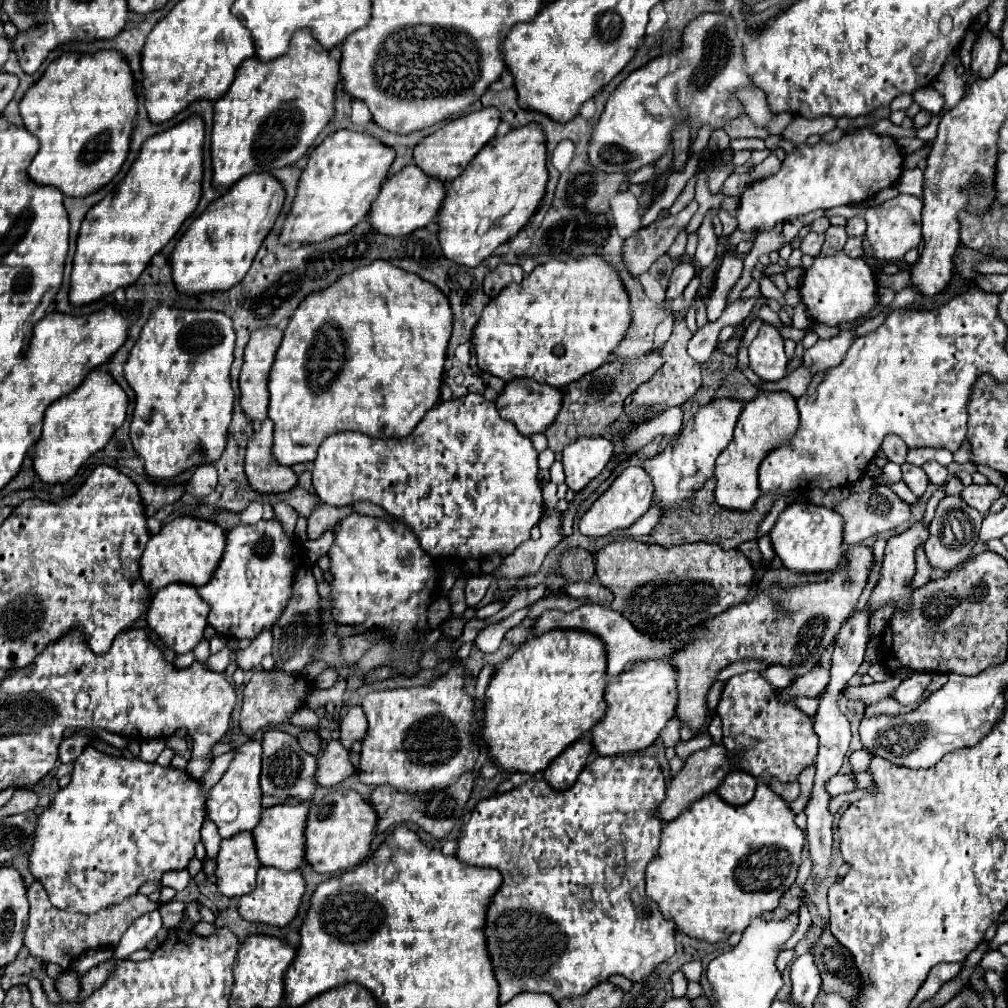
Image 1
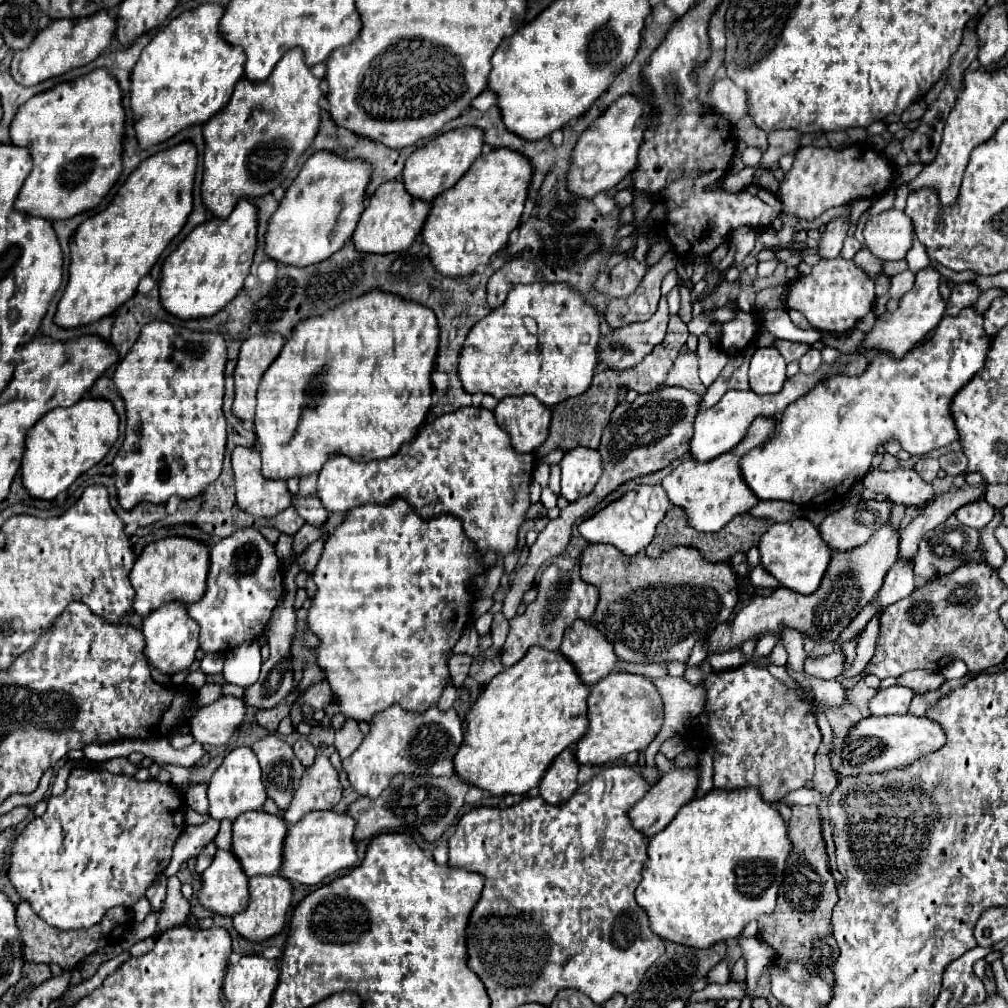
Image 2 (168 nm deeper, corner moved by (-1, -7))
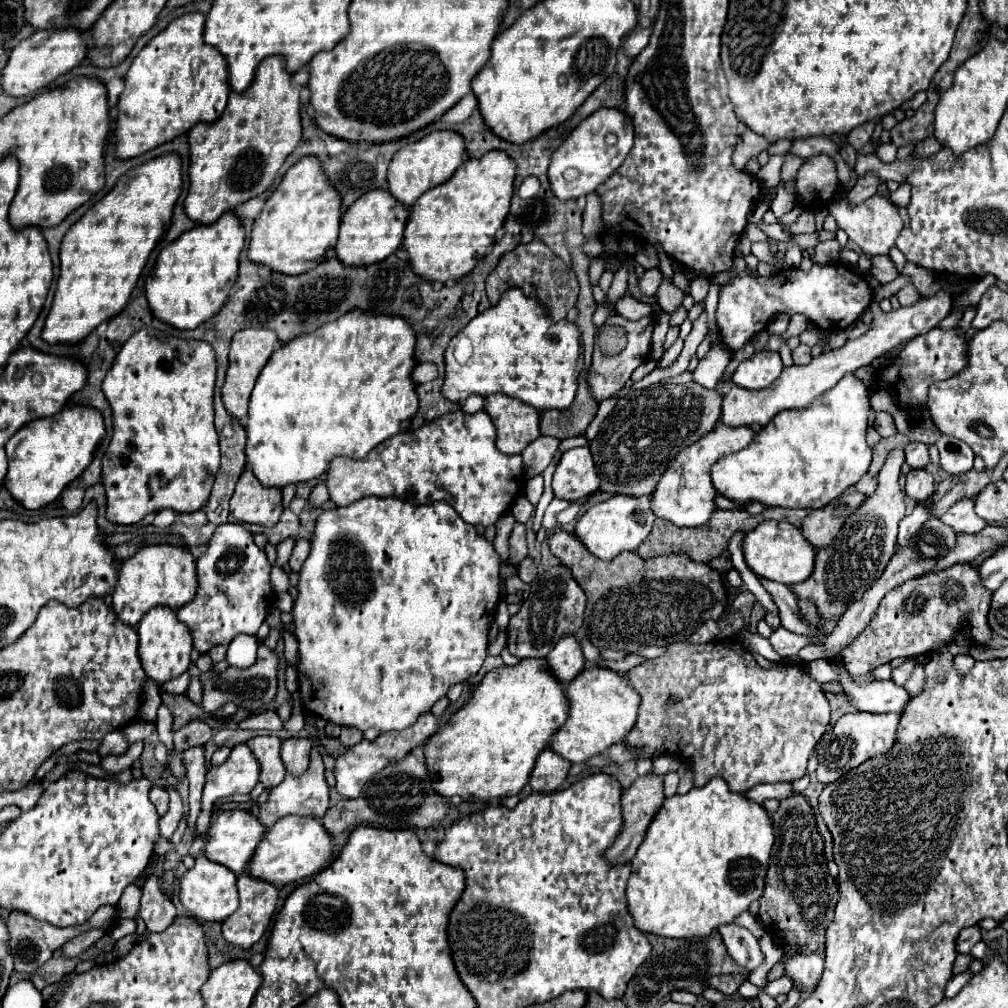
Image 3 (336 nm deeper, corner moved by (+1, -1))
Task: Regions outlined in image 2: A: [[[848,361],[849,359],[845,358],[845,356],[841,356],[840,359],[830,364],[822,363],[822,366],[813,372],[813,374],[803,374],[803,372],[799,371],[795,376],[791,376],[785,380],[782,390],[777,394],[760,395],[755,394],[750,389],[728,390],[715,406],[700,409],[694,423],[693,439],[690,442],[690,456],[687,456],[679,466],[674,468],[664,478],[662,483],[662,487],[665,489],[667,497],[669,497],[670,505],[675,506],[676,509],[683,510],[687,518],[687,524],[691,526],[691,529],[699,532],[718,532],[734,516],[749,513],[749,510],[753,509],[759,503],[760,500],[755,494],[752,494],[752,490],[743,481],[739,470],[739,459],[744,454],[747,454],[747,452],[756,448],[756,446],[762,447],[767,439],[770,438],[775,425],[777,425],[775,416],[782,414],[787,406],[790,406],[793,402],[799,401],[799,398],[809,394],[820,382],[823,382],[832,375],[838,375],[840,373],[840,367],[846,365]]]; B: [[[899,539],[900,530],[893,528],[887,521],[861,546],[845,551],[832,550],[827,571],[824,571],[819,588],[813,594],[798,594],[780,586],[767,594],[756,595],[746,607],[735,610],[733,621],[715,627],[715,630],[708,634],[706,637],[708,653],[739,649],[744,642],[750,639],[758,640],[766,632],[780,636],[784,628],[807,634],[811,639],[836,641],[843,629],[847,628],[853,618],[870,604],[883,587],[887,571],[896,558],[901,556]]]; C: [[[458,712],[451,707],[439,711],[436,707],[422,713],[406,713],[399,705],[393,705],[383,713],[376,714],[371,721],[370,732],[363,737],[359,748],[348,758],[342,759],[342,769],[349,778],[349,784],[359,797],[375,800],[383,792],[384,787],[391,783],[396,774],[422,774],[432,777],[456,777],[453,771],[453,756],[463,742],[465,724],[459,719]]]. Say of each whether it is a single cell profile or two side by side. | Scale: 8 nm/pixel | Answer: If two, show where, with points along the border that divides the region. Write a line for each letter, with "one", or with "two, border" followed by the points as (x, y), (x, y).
A: two, border (774, 417), (758, 416), (736, 445), (709, 460), (700, 461), (690, 456)
B: one
C: one

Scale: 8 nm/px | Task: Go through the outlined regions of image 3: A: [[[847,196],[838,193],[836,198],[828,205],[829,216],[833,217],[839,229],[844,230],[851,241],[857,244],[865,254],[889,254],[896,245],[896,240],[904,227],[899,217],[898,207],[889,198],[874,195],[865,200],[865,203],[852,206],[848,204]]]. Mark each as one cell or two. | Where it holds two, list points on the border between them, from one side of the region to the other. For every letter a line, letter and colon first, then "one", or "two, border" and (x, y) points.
A: one

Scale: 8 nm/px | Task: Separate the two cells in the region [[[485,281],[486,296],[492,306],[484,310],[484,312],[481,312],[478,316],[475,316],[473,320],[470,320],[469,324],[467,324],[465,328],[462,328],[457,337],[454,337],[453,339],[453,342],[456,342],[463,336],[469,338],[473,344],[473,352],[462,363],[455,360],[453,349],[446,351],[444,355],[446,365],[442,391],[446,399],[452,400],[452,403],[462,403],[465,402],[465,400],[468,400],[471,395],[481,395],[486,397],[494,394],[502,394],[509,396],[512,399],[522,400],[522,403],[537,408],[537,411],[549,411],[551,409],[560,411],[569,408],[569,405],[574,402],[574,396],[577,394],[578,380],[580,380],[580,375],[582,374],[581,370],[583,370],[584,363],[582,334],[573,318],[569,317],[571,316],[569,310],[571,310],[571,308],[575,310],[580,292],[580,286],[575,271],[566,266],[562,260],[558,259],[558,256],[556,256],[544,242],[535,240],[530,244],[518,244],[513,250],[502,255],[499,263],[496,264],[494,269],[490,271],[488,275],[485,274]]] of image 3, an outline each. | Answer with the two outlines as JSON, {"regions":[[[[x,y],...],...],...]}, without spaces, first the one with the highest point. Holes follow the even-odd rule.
{"regions":[[[[535,240],[530,244],[518,244],[506,252],[490,273],[485,274],[486,296],[489,303],[496,305],[511,287],[521,288],[525,295],[540,299],[548,307],[553,320],[562,320],[571,316],[569,310],[575,310],[580,286],[575,271],[566,266],[544,242]]],[[[511,287],[496,305],[490,306],[470,320],[457,337],[454,337],[453,342],[463,336],[469,338],[473,344],[473,352],[469,357],[460,363],[455,360],[453,349],[446,351],[444,355],[446,365],[442,391],[452,403],[465,402],[471,395],[486,397],[502,394],[522,400],[522,403],[537,408],[537,411],[560,411],[573,404],[584,363],[582,334],[573,318],[553,320],[548,307],[540,299],[525,295],[521,288]]]]}

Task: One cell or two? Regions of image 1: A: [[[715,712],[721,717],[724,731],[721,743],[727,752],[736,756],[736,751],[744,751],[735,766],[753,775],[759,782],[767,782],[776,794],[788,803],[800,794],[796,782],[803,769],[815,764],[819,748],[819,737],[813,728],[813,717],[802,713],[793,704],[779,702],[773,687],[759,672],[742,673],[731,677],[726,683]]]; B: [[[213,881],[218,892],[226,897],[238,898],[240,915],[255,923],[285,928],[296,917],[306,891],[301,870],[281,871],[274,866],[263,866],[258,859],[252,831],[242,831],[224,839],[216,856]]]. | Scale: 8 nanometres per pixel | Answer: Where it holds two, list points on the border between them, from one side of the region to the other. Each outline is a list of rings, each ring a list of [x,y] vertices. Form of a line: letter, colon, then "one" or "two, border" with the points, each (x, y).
A: two, border (766, 781), (770, 777), (777, 777), (783, 781), (795, 782)
B: two, border (263, 866), (257, 871), (254, 888), (238, 898)

